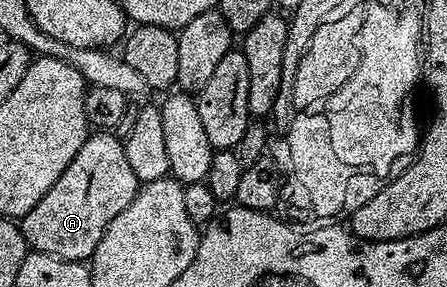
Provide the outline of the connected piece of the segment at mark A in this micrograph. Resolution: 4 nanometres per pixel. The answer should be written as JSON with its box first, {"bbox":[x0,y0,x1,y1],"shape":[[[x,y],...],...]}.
{"bbox":[19,133,138,263],"shape":[[[113,133],[90,134],[89,138],[83,141],[79,153],[75,153],[71,165],[63,169],[63,177],[59,177],[59,181],[55,181],[55,185],[51,185],[51,189],[47,189],[47,193],[39,197],[39,205],[35,205],[35,209],[31,209],[31,213],[27,213],[19,221],[25,242],[32,250],[42,251],[60,259],[76,263],[88,261],[93,258],[99,241],[103,241],[107,225],[111,225],[111,221],[115,221],[115,217],[119,217],[119,213],[123,213],[123,209],[131,205],[138,190],[137,178],[127,162],[124,142]]]}

